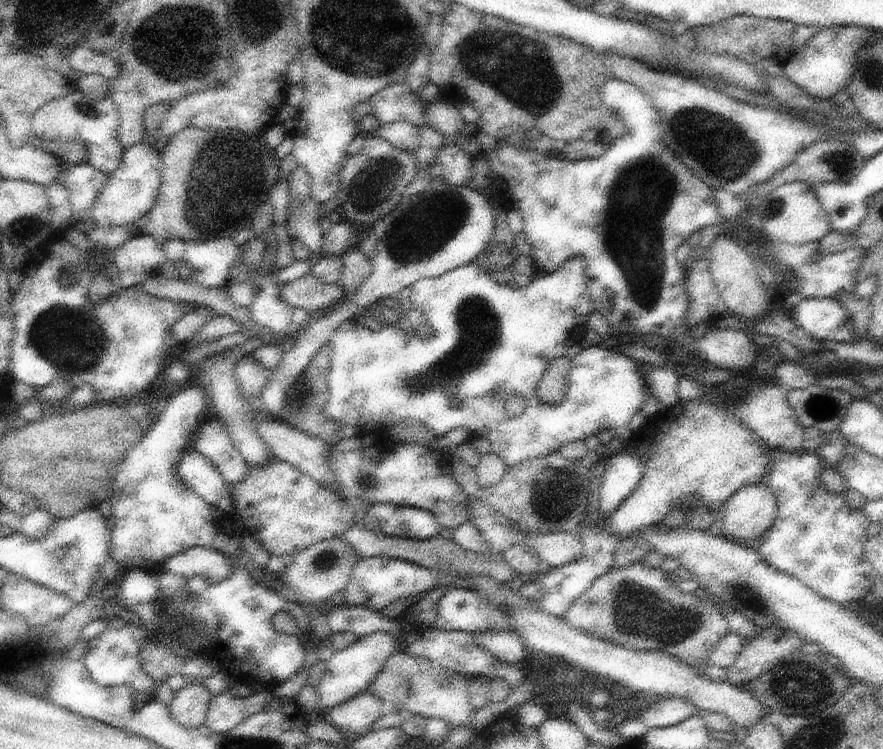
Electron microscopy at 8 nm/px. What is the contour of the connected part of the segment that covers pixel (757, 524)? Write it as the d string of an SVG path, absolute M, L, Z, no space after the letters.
M766 481L738 490L722 509L722 535L736 542L765 537L778 517L777 501Z

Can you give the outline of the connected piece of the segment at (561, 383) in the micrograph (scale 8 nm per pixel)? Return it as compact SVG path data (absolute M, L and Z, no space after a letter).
M565 356L556 358L546 370L544 377L537 387L537 394L540 400L550 405L560 405L565 400L571 361Z

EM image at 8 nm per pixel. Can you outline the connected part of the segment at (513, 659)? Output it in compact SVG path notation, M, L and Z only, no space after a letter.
M484 630L484 632L474 632L473 638L481 648L507 664L518 664L524 658L524 652L528 650L515 631Z

